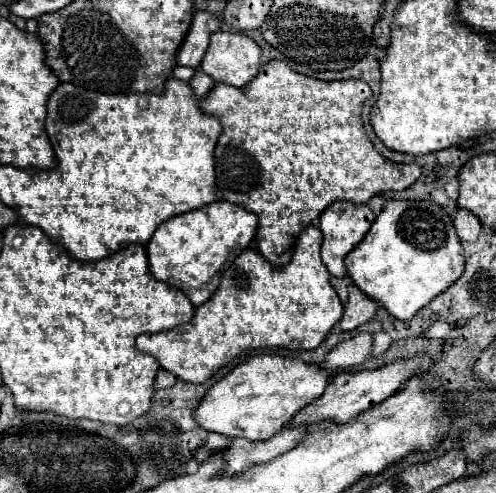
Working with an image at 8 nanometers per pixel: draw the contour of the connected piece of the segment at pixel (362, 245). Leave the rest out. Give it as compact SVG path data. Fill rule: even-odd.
M389 200L365 238L345 256L353 284L397 320L411 320L419 308L445 292L465 268L451 218L435 202Z

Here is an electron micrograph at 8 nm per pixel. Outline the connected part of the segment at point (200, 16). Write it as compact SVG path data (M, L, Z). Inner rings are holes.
M195 12L189 32L185 34L179 52L177 64L197 68L203 60L203 54L209 46L209 36L219 30L219 18L209 12Z

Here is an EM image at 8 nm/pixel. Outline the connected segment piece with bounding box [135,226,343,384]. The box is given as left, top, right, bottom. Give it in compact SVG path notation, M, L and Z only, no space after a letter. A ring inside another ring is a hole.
M309 226L299 234L295 244L295 254L291 262L285 266L269 264L255 248L243 250L221 276L215 294L205 304L195 308L191 322L165 332L145 332L135 340L135 348L139 352L155 356L163 370L193 384L205 382L215 370L227 366L243 350L265 350L265 348L315 350L343 314L341 300L329 282L329 272L321 262L319 248L321 248L321 230Z

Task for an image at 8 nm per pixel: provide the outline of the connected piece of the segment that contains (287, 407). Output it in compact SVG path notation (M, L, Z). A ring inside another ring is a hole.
M257 354L217 380L195 406L193 418L201 428L207 428L207 432L217 432L229 438L239 436L253 442L267 440L287 424L299 408L307 406L315 396L321 396L327 380L327 372L301 360Z

